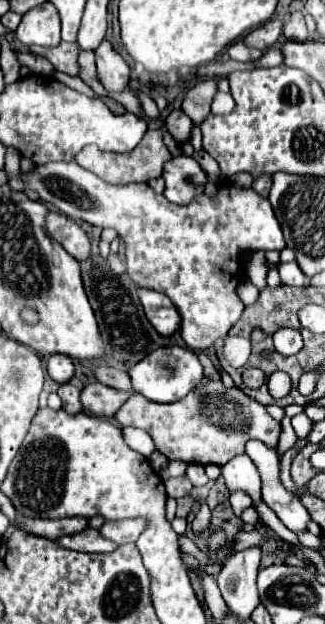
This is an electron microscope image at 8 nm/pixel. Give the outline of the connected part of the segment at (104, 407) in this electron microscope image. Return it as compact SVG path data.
M88 384L82 390L82 406L86 410L90 410L96 416L114 416L118 412L118 408L124 404L124 400L128 400L128 392L120 392L116 388L108 388L104 384Z

